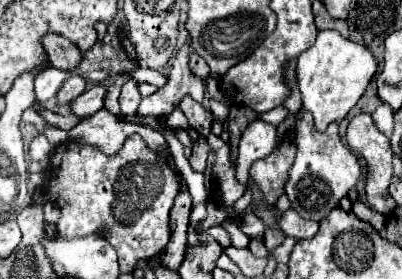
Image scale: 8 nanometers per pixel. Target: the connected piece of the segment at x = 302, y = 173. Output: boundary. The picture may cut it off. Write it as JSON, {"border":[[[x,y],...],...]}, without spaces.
{"border":[[[302,110],[302,120],[296,122],[296,144],[298,154],[290,170],[286,194],[292,202],[292,210],[296,210],[300,218],[320,222],[358,184],[362,168],[358,158],[340,142],[338,124],[332,122],[326,132],[318,132],[314,128],[312,116],[306,110]]]}

